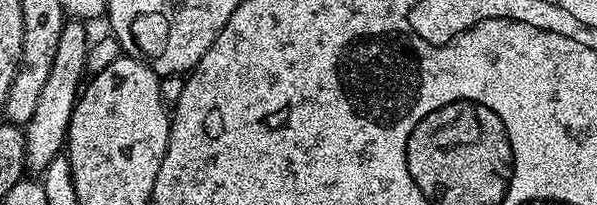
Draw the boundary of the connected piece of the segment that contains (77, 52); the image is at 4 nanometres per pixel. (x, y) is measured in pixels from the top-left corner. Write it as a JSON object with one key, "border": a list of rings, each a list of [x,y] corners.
{"border":[[[65,18],[62,25],[62,38],[58,41],[58,50],[54,53],[54,65],[50,67],[50,77],[46,77],[46,85],[38,97],[38,106],[34,109],[34,117],[23,128],[26,145],[25,168],[32,173],[44,171],[56,159],[56,154],[63,152],[68,138],[70,117],[74,113],[74,105],[78,92],[85,82],[84,70],[88,67],[88,27],[82,19]]]}

